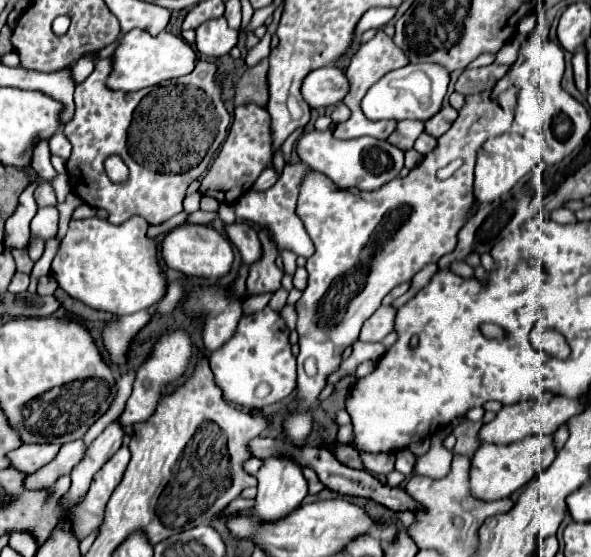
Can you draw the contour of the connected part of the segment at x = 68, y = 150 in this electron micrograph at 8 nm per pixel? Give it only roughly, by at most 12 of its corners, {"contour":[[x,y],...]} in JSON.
{"contour":[[60,132],[52,138],[50,152],[68,160],[72,154],[70,140]]}

